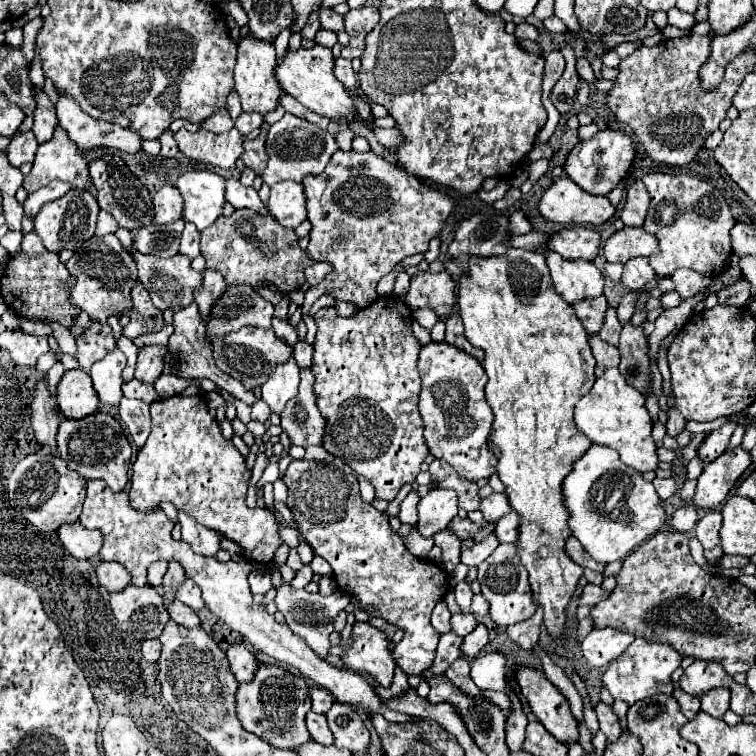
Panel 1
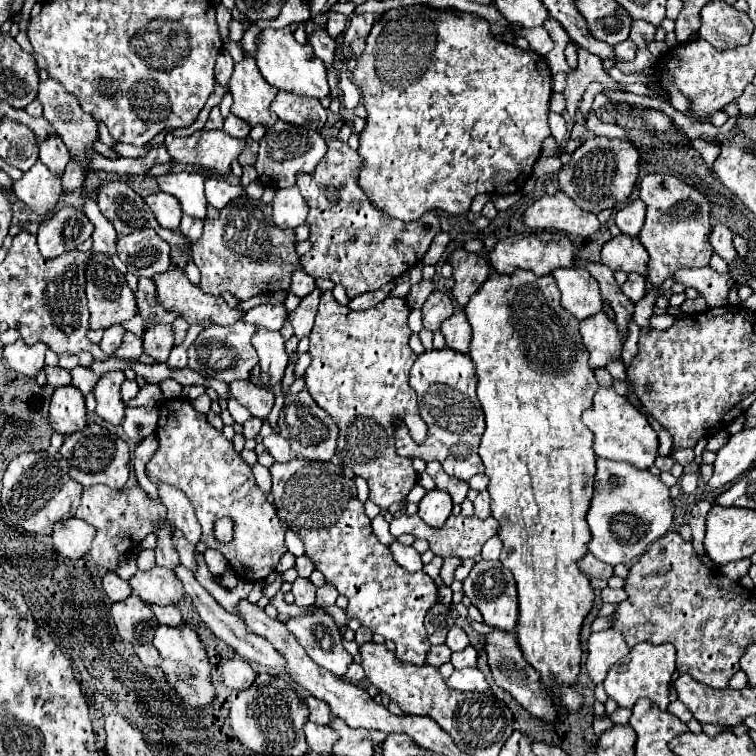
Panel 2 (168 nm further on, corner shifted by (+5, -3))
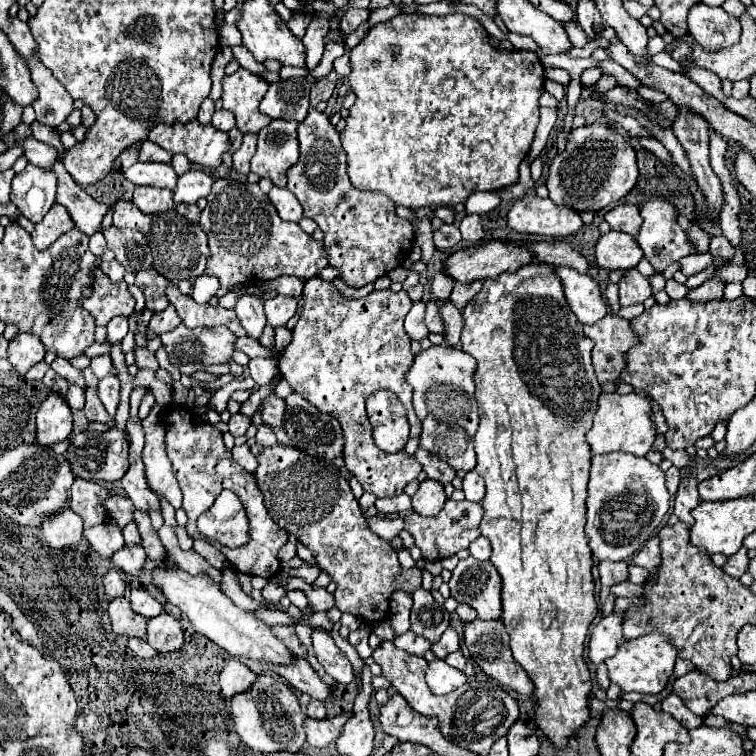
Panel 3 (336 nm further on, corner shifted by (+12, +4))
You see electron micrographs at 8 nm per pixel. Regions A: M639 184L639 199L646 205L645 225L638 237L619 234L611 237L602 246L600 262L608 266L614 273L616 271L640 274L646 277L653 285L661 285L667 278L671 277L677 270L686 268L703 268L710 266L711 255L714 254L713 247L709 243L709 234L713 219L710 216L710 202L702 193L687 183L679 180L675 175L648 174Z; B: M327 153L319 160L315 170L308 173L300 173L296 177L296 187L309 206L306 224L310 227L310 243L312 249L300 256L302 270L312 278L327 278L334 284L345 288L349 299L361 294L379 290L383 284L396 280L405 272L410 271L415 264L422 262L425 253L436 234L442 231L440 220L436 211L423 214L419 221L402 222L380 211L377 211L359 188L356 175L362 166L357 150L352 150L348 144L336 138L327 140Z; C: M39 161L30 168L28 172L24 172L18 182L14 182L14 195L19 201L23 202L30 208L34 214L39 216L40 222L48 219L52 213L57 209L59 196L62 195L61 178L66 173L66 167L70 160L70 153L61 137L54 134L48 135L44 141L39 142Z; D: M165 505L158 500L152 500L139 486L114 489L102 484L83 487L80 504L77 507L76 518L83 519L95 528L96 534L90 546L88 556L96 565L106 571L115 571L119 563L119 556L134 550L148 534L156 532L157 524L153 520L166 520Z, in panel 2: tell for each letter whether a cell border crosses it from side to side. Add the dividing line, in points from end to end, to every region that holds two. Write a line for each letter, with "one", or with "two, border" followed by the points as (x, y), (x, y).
A: two, border (638, 237), (638, 240), (649, 256), (646, 277)
B: one
C: two, border (39, 161), (50, 171), (60, 178)
D: one

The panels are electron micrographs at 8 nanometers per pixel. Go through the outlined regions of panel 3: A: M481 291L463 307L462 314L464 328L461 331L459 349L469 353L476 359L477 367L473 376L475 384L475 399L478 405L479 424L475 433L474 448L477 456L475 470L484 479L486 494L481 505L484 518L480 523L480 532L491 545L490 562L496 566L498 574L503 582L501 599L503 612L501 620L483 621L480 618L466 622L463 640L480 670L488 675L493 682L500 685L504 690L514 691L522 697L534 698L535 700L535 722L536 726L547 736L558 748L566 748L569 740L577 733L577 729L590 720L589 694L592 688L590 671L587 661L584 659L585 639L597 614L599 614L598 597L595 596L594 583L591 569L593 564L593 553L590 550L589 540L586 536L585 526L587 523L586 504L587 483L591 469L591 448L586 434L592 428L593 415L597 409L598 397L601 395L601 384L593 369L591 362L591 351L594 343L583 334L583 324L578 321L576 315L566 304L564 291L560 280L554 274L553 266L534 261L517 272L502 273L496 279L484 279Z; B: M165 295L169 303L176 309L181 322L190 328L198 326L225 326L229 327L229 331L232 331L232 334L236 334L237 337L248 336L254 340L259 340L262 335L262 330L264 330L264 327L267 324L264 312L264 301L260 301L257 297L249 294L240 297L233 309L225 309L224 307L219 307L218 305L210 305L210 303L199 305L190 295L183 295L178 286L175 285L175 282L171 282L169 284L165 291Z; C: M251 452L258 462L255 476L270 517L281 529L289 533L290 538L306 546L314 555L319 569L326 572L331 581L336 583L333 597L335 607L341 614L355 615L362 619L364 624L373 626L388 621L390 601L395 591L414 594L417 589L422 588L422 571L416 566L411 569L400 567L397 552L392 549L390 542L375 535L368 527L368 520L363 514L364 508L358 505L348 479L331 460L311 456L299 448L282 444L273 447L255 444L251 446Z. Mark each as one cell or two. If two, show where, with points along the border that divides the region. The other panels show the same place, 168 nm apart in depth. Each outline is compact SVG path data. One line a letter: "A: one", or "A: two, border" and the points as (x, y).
A: two, border (501, 619), (510, 638), (508, 645), (512, 657), (530, 679), (534, 687), (534, 697)
B: two, border (232, 310), (235, 312), (236, 318), (246, 335)
C: one

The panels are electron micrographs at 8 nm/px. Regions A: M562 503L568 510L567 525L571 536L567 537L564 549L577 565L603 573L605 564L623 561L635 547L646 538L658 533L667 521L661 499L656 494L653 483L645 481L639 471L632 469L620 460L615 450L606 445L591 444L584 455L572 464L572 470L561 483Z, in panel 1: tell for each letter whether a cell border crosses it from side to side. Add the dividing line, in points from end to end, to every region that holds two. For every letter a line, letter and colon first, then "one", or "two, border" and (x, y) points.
A: two, border (571, 536), (594, 559), (604, 564)

